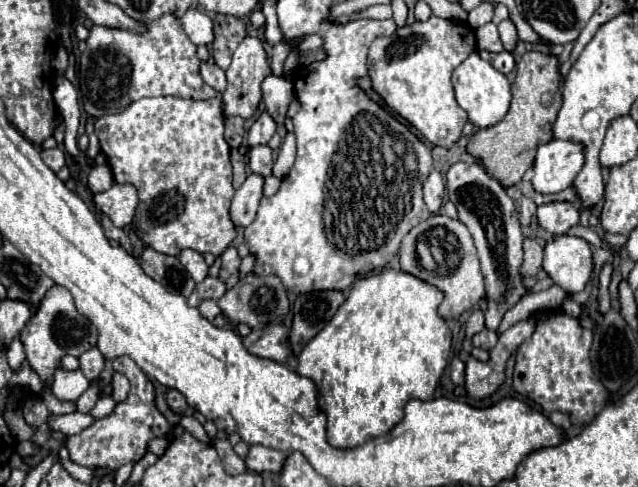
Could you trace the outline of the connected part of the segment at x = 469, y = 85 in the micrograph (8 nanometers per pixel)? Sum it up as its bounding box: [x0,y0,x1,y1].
[453,53,511,129]

